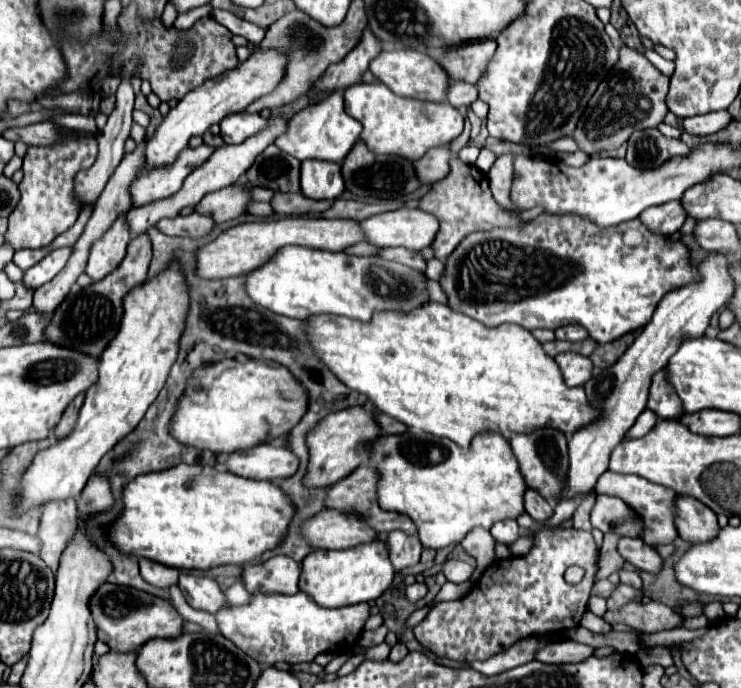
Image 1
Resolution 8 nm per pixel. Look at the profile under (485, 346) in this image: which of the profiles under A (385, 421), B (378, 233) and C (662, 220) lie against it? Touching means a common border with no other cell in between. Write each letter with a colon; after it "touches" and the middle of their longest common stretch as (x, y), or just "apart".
A: touches (394, 418)
B: apart
C: apart

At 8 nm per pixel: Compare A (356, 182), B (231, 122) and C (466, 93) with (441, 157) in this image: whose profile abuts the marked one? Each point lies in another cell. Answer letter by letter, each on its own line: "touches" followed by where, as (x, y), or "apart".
A: touches (416, 174)
B: apart
C: apart

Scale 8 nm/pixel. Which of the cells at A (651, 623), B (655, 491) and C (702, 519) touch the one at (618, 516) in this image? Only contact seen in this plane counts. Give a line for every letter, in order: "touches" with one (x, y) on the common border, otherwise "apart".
A: apart
B: touches (629, 506)
C: apart

